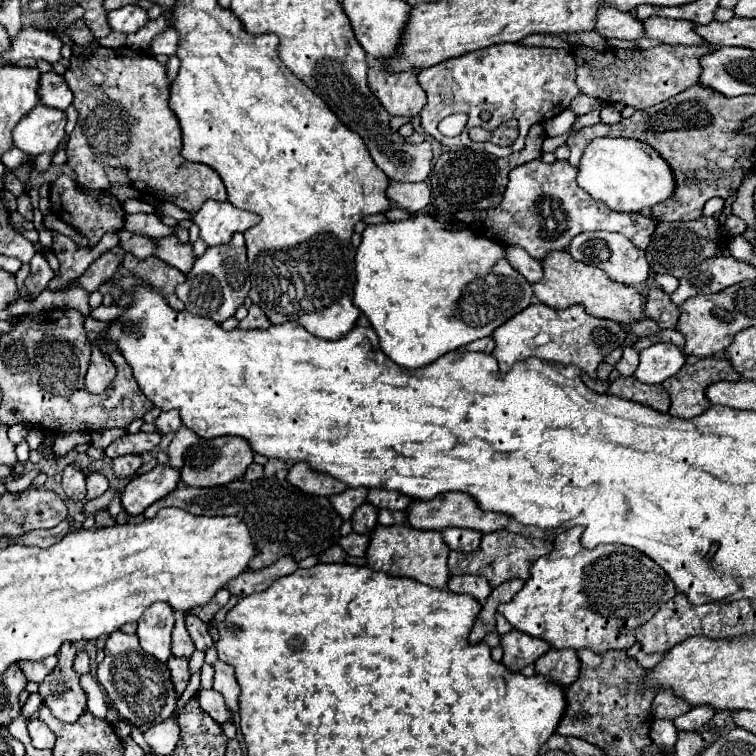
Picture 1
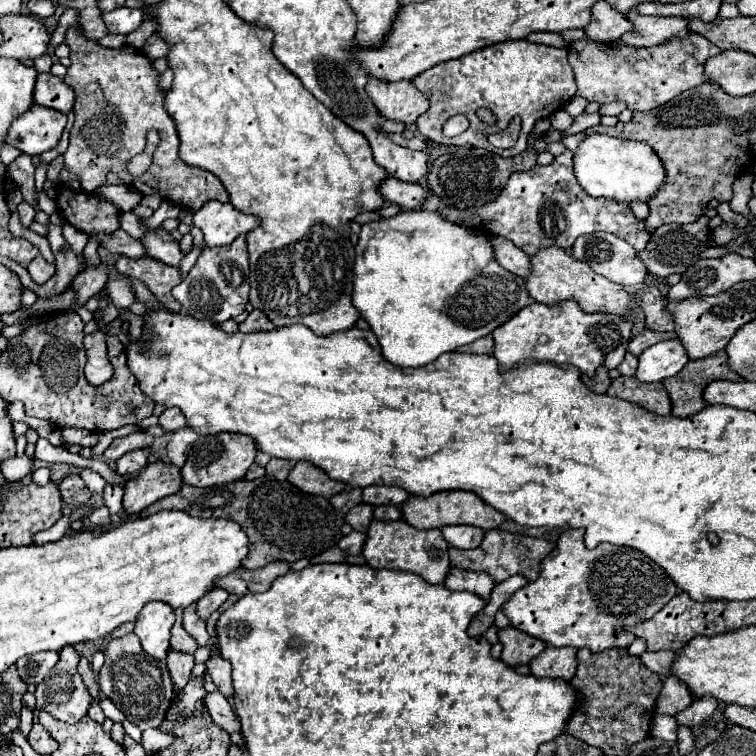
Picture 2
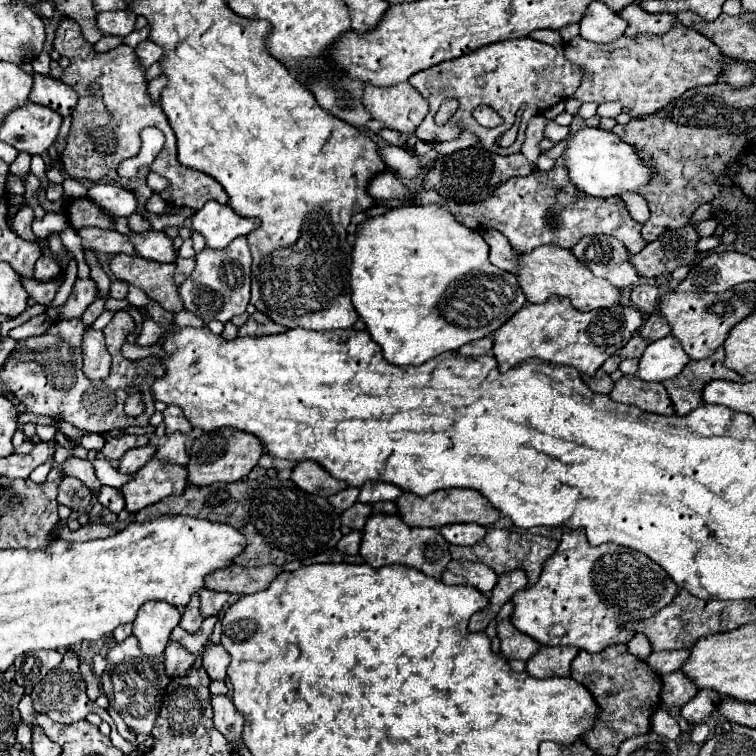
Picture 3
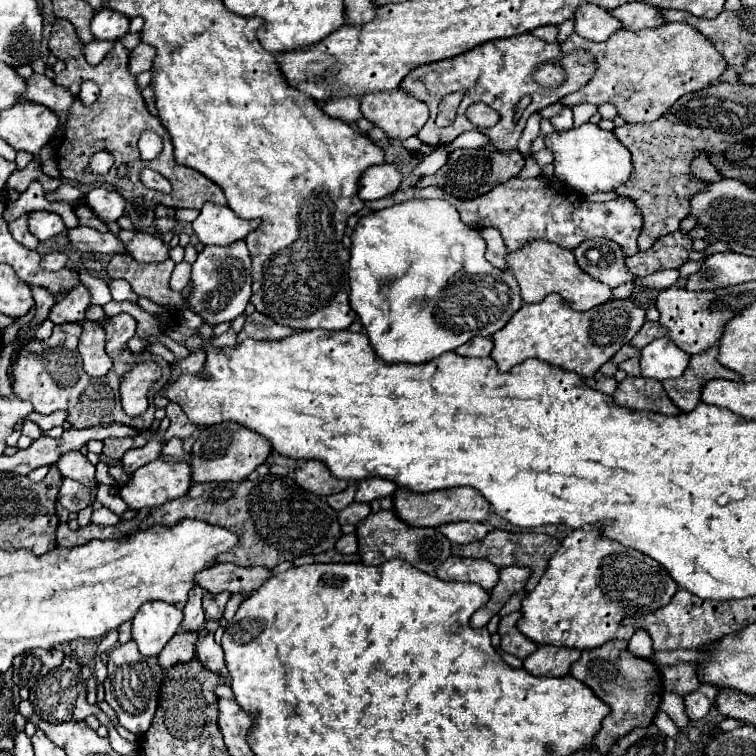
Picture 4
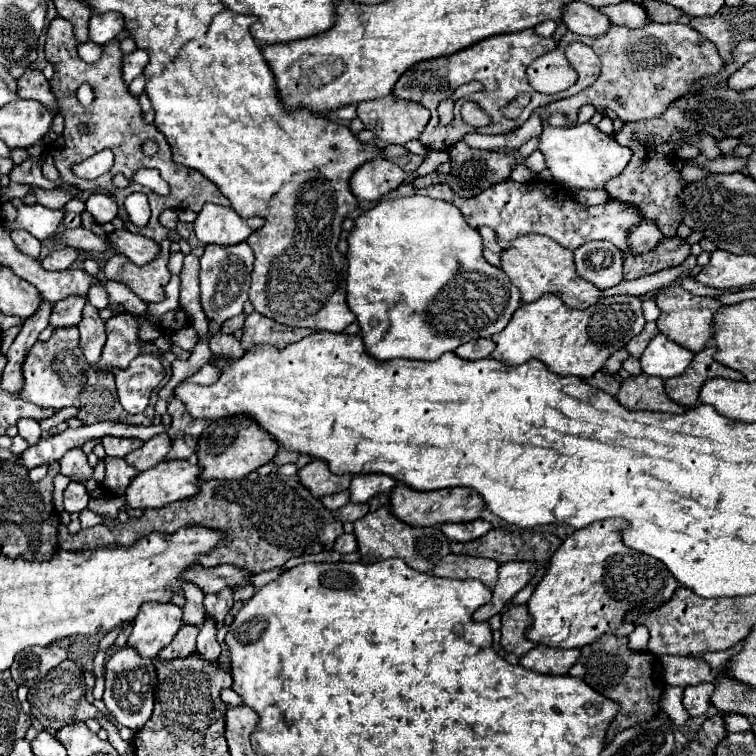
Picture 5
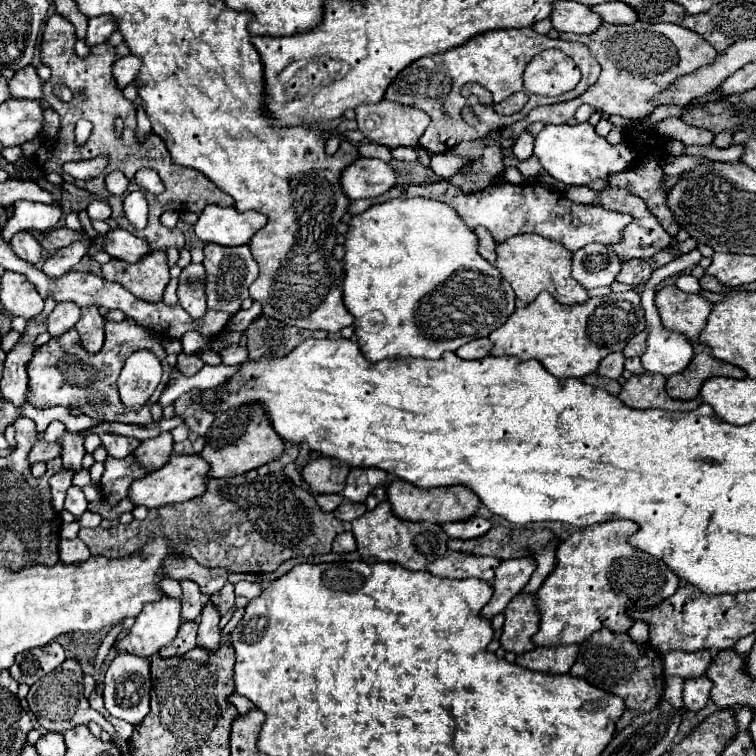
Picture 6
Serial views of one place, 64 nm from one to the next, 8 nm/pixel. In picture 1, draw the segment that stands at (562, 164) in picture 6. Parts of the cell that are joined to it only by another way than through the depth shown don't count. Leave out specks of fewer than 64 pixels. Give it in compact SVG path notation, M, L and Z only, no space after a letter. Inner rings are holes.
M594 138L580 160L578 184L592 198L602 200L614 212L640 212L654 208L672 196L676 190L676 178L668 168L668 162L644 142L628 138Z

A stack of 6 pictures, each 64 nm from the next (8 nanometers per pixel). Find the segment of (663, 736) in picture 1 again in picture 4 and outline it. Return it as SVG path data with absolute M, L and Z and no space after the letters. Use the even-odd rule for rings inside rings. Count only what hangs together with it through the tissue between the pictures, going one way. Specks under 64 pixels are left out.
M662 710L654 716L654 724L658 726L658 730L662 730L670 738L676 738L678 732L680 732L680 728L674 724L674 720L666 712L662 712Z

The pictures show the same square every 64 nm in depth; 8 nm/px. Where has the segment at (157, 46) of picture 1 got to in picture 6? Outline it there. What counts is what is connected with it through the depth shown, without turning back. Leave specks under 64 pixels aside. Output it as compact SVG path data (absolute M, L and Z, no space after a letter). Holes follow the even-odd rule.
M132 54L116 60L114 76L116 76L116 82L118 82L120 88L128 86L136 78L136 72L140 70L140 64L142 64L142 60L138 56L132 56Z

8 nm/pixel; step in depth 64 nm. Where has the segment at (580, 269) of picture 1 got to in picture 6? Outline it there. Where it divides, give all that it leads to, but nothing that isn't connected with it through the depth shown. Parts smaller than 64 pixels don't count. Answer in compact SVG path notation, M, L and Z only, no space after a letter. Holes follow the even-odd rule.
M520 234L512 236L506 242L498 244L498 262L496 268L502 272L504 280L510 282L518 300L534 302L540 292L550 292L560 304L582 304L590 298L588 290L582 284L576 284L570 274L572 252L566 250L560 242L552 242L538 234Z

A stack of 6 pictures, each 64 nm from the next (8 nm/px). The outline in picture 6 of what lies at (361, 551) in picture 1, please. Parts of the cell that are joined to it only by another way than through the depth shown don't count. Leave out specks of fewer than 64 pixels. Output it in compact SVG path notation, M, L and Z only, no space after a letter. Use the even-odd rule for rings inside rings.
M342 532L340 536L336 536L336 540L332 544L332 552L346 554L346 552L352 552L352 550L356 550L356 540L354 540L352 532Z

